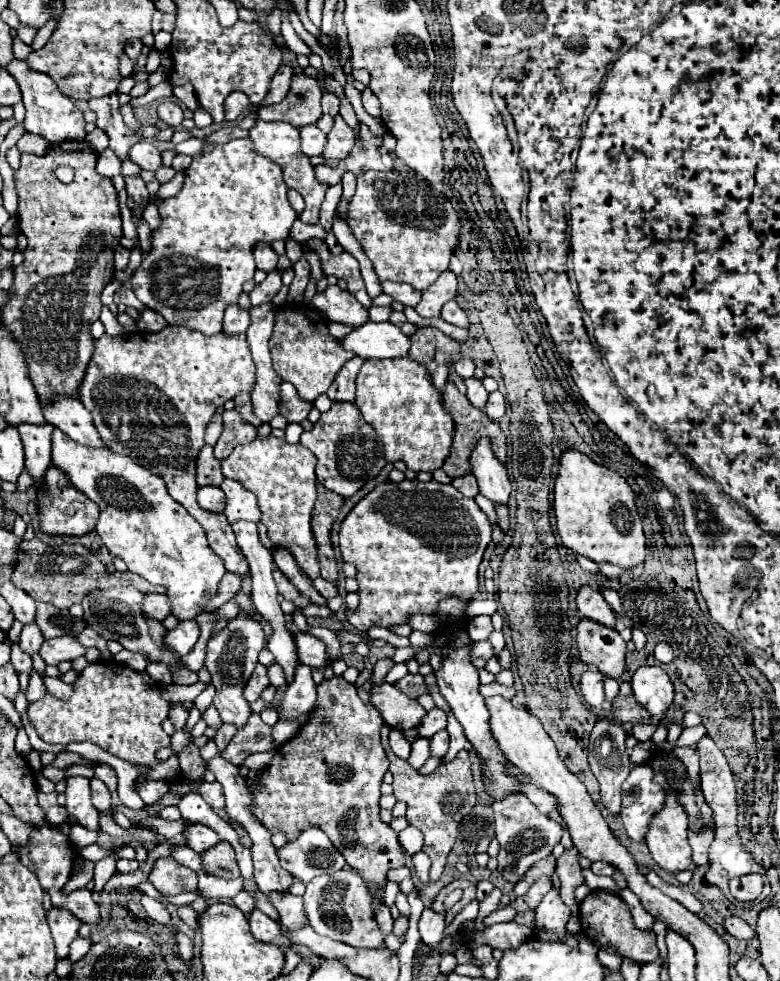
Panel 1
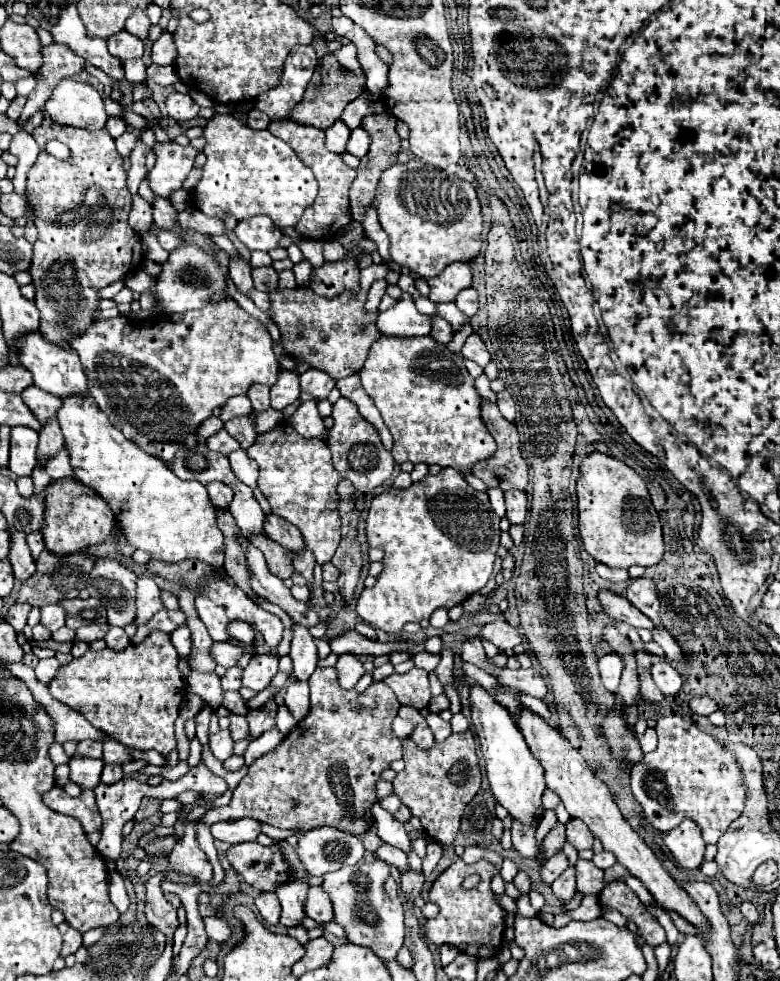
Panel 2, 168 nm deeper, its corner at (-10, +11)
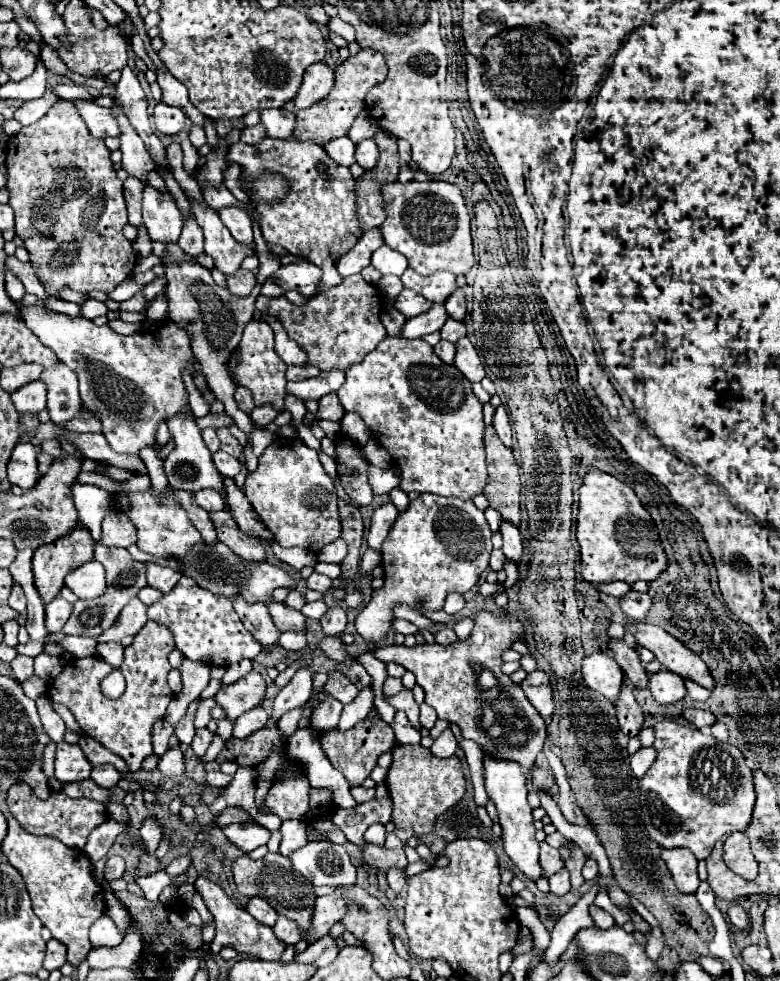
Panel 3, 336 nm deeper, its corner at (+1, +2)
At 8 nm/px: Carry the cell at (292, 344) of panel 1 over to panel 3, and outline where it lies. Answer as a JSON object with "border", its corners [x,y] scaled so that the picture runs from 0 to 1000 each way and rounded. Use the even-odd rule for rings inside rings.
{"border":[[[462,279],[446,281],[436,287],[436,292],[426,292],[426,296],[415,296],[395,304],[392,310],[379,312],[369,308],[364,302],[359,304],[338,304],[331,302],[326,326],[338,322],[351,322],[367,336],[369,345],[377,347],[395,363],[395,371],[405,373],[410,379],[438,377],[462,369],[472,359],[477,359],[485,349],[490,349],[497,340],[487,328],[490,318],[490,300]]]}

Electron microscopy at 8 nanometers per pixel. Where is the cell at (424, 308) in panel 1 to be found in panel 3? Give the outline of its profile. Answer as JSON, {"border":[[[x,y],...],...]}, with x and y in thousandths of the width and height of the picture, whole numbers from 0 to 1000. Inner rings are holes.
{"border":[[[523,273],[515,279],[515,290],[518,294],[544,302],[554,310],[569,310],[572,304],[587,296],[585,281],[574,277],[559,277],[554,281],[538,281],[528,273]]]}

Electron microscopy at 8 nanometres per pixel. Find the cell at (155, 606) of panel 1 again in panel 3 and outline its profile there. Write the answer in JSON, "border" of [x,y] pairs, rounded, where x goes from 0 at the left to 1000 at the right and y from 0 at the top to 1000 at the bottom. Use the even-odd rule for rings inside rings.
{"border":[[[169,610],[159,618],[149,634],[133,646],[123,648],[123,652],[126,654],[154,654],[159,648],[172,648],[187,636],[187,632],[190,632],[187,618],[177,610]]]}

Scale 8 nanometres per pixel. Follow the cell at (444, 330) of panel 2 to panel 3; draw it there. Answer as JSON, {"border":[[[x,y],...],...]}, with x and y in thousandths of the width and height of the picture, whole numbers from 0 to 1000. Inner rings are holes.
{"border":[[[564,347],[559,353],[556,353],[556,359],[567,365],[567,369],[572,371],[579,371],[582,367],[582,361],[585,361],[585,353],[579,349],[572,349],[572,347]]]}

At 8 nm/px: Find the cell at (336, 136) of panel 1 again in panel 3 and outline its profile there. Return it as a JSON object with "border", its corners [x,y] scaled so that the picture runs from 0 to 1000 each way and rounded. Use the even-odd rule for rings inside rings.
{"border":[[[464,143],[456,147],[456,165],[474,173],[482,169],[482,163],[485,163],[485,149],[477,145],[477,143]]]}

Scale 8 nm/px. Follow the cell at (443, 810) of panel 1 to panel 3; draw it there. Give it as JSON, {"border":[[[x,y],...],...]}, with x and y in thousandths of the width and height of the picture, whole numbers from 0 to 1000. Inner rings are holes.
{"border":[[[538,758],[533,760],[505,760],[503,779],[495,791],[495,803],[505,815],[503,838],[510,846],[528,846],[533,852],[551,850],[559,842],[562,832],[587,820],[597,809],[597,795],[592,789],[592,777],[587,771],[562,773]]]}

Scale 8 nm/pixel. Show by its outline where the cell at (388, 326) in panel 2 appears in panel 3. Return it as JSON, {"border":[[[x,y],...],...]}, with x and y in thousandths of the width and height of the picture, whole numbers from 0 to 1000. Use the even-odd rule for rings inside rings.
{"border":[[[554,312],[549,318],[538,320],[538,322],[531,322],[531,324],[523,324],[518,330],[515,330],[515,338],[513,343],[518,345],[541,345],[546,340],[554,340],[559,336],[567,334],[567,330],[572,328],[574,320],[569,316],[569,312]]]}

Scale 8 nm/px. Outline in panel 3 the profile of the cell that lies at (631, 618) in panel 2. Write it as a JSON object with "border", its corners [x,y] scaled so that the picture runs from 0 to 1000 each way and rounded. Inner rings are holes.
{"border":[[[808,634],[803,642],[815,648],[818,656],[838,665],[841,673],[859,685],[872,687],[877,691],[885,691],[895,695],[897,699],[913,703],[915,693],[908,685],[908,679],[897,673],[895,667],[882,663],[874,654],[869,654],[864,648],[859,648],[854,642],[826,636],[826,634]]]}

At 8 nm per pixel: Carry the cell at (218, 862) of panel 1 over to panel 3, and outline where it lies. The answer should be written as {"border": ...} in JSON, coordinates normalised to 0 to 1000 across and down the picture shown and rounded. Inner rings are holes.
{"border":[[[344,869],[344,873],[338,873],[336,877],[323,877],[321,873],[308,873],[297,881],[297,891],[300,891],[300,899],[303,899],[303,905],[308,911],[341,915],[344,922],[356,932],[364,932],[364,934],[379,938],[385,942],[387,954],[392,954],[405,911],[403,911],[403,903],[387,891],[379,891],[379,887],[374,885],[374,881],[367,873],[351,871],[351,869]]]}

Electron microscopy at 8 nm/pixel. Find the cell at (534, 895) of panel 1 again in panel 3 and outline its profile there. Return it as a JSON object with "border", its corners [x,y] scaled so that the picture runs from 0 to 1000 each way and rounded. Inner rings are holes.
{"border":[[[692,858],[692,883],[695,883],[697,895],[705,895],[708,891],[713,891],[713,887],[723,885],[723,879],[721,879],[715,866],[703,862],[700,858]]]}

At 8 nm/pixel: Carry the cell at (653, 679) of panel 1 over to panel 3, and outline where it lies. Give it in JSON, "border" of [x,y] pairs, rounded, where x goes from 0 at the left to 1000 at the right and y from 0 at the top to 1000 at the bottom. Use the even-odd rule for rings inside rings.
{"border":[[[846,683],[841,687],[833,687],[833,695],[831,701],[838,709],[841,716],[846,718],[862,718],[877,712],[879,703],[877,703],[877,695],[869,687],[862,687],[856,683]]]}

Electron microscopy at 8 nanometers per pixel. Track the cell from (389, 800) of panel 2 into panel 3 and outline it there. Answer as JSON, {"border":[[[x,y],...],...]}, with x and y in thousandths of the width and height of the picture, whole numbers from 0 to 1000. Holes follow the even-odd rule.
{"border":[[[492,799],[482,801],[482,811],[474,818],[459,820],[451,826],[438,826],[433,824],[426,832],[426,838],[444,850],[444,854],[449,856],[449,852],[462,852],[469,848],[469,844],[479,838],[499,838],[503,833],[503,821],[500,809],[495,805]]]}

